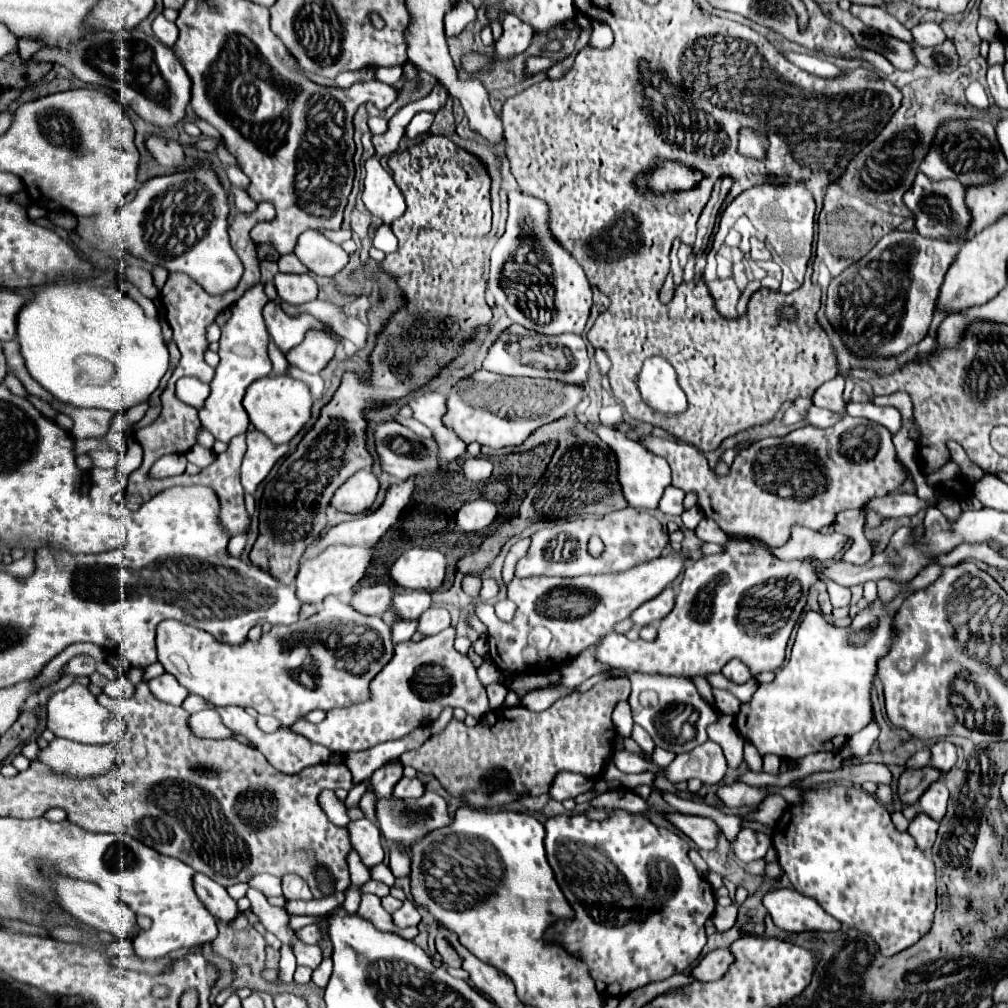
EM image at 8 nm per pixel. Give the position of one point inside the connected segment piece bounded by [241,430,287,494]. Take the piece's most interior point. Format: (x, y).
(262, 454)

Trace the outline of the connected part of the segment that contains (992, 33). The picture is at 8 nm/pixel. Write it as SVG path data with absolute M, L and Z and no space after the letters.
M980 18L977 24L977 32L981 40L985 40L991 43L993 40L999 38L998 27L995 26L994 22L990 22L986 18Z

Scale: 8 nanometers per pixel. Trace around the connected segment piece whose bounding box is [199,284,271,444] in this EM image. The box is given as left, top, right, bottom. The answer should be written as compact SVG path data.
M263 284L249 288L231 308L231 318L221 326L221 362L215 368L215 376L211 380L211 396L207 398L203 410L199 412L201 424L221 442L229 442L231 438L245 434L249 428L249 416L243 412L243 396L251 382L265 378L271 374L271 360L267 356L269 332L265 328L261 310L267 304L267 296L263 294Z

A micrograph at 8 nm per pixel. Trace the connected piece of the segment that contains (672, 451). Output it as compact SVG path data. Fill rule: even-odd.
M843 418L837 426L827 430L804 426L783 438L759 440L737 454L731 472L723 478L707 468L707 458L693 444L679 444L655 436L645 436L643 442L653 454L669 462L673 486L699 494L699 508L707 518L715 520L723 532L755 536L769 546L783 546L795 524L821 530L833 524L839 512L865 508L867 500L887 496L907 478L907 468L895 456L891 432L863 418ZM789 446L815 452L819 456L817 466L815 458L791 458ZM837 454L841 454L841 462L835 458ZM839 466L841 474L835 474Z

